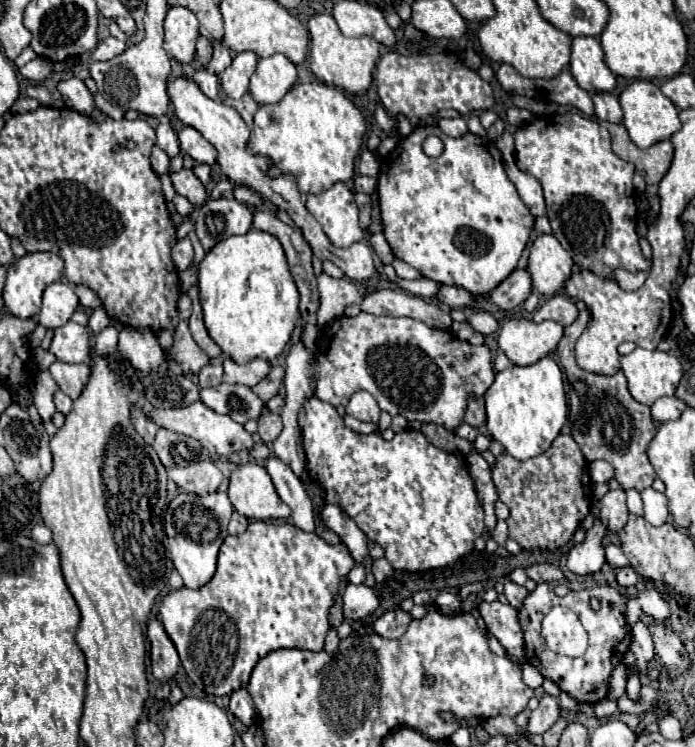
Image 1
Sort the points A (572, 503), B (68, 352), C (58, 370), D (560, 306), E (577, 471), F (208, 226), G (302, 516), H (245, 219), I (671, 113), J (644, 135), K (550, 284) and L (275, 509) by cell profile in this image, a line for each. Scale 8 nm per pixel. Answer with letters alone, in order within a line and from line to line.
A E
B
C
D
F H
G
I J
K
L

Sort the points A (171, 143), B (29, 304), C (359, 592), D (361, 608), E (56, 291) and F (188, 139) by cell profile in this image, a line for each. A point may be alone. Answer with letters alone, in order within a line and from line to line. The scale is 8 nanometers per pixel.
A
B
C D
E
F

